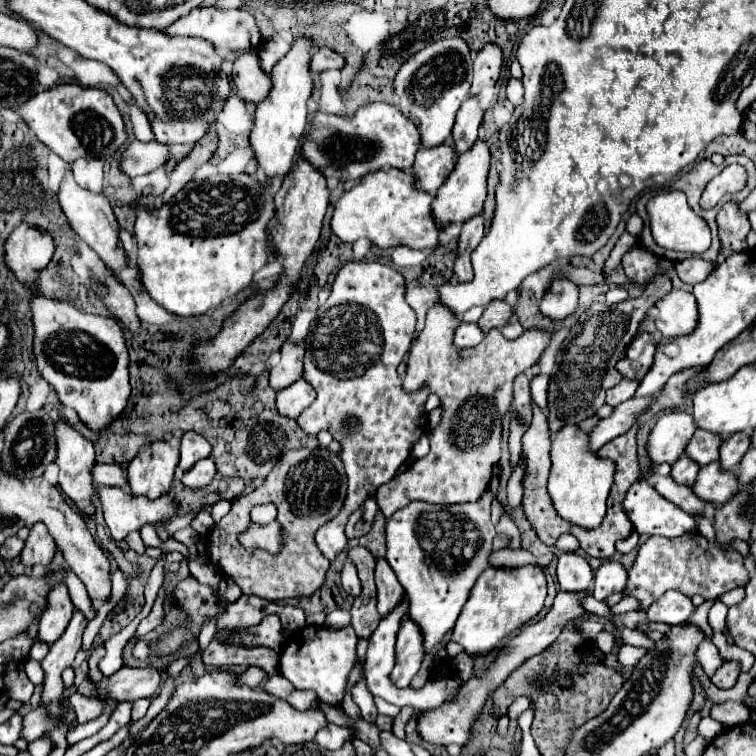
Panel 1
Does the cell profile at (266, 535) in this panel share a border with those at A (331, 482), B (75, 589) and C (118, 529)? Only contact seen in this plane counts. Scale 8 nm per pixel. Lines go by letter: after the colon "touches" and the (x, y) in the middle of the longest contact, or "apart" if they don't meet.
A: touches (262, 549)
B: apart
C: apart

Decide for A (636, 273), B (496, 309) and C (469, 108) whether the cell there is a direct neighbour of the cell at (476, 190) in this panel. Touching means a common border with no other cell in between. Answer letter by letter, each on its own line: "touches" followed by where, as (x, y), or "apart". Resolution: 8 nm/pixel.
A: apart
B: apart
C: touches (468, 148)

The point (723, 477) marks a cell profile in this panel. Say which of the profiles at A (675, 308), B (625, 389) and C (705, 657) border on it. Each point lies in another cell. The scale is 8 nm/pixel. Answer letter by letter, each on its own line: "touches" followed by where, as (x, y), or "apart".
A: apart
B: apart
C: apart

